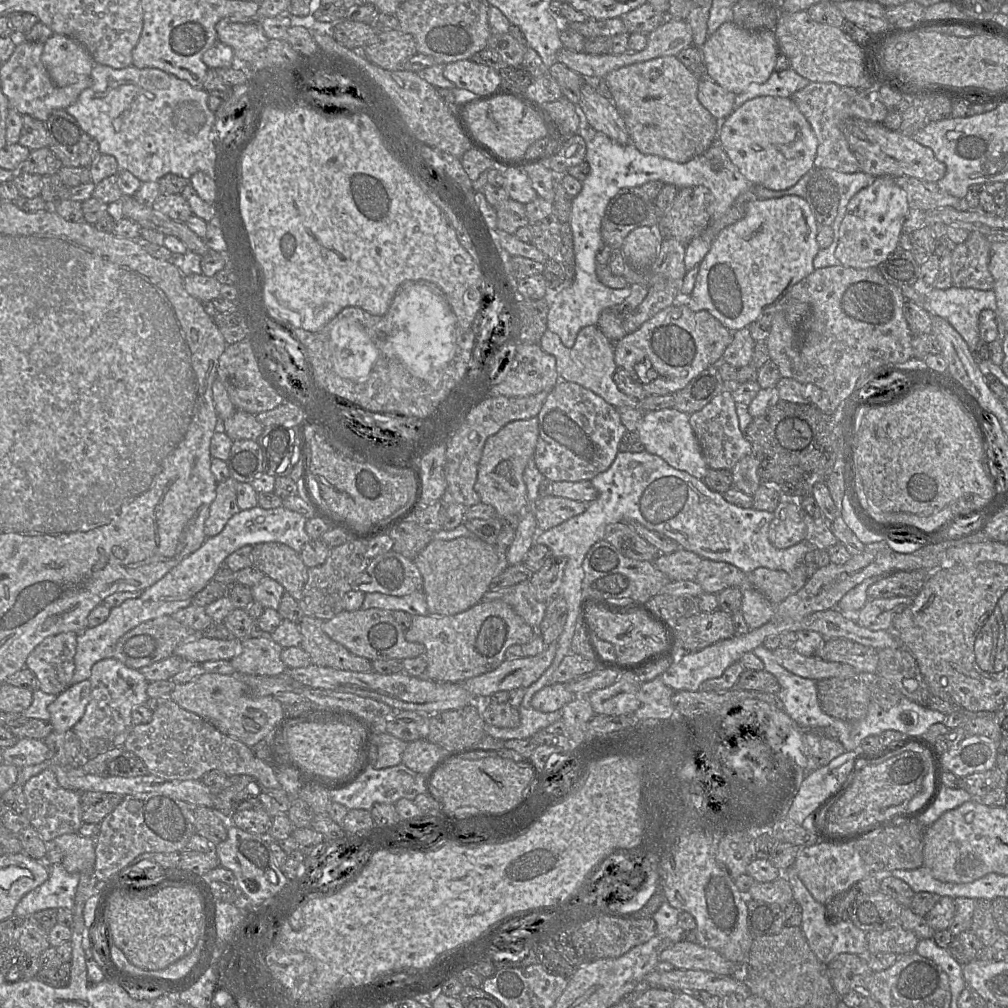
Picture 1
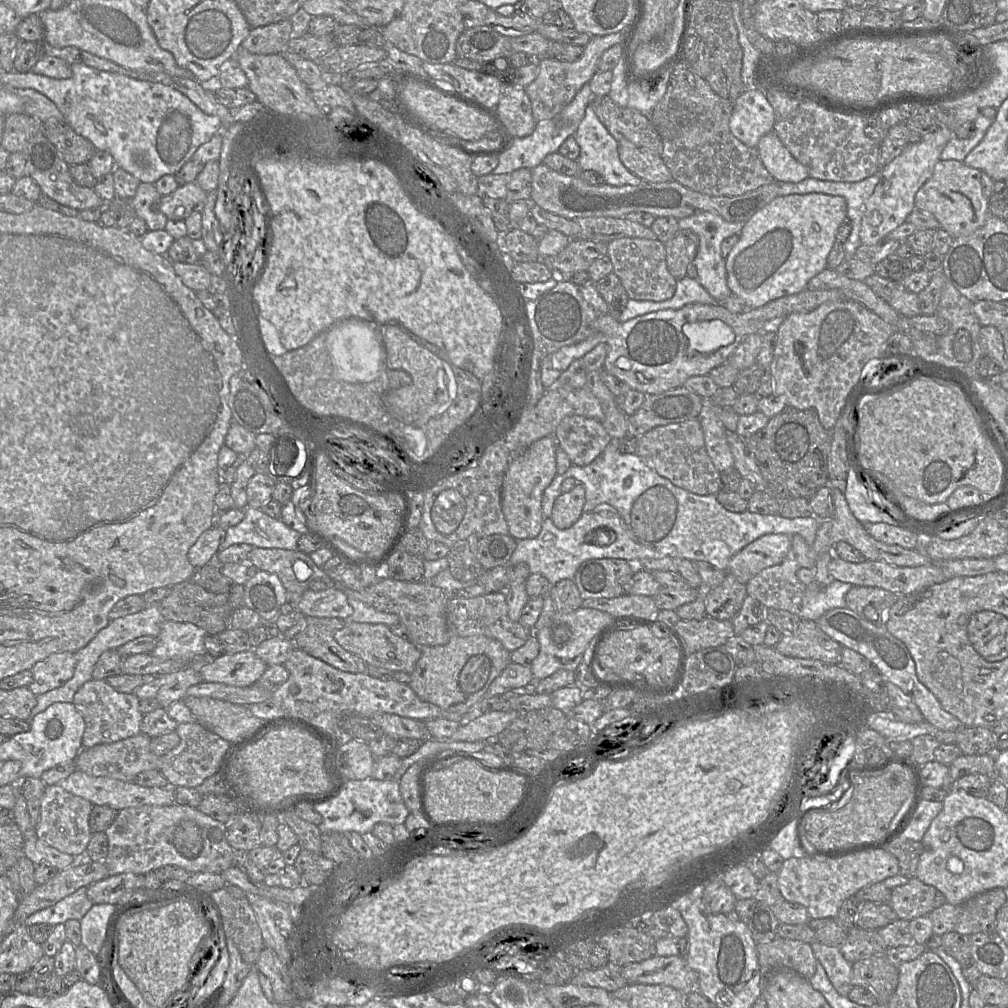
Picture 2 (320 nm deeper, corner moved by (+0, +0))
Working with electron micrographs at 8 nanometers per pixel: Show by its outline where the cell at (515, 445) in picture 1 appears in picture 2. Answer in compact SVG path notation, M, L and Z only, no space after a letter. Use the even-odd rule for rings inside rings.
M554 435L533 442L527 450L509 465L502 484L502 511L509 534L515 539L532 539L538 536L544 519L542 497L544 490L557 475L557 442Z

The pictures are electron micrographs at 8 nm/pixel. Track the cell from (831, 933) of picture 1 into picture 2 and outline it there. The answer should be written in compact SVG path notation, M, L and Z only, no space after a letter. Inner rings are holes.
M820 942L811 943L817 960L824 967L826 974L842 996L848 996L852 989L852 964L845 959L837 946L827 946Z

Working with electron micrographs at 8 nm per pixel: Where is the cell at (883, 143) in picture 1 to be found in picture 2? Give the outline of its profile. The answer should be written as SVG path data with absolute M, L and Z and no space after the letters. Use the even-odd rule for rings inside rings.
M940 159L932 176L917 191L915 208L933 214L940 227L953 238L969 235L982 227L990 215L989 199L983 194L981 177L979 169L964 162Z

